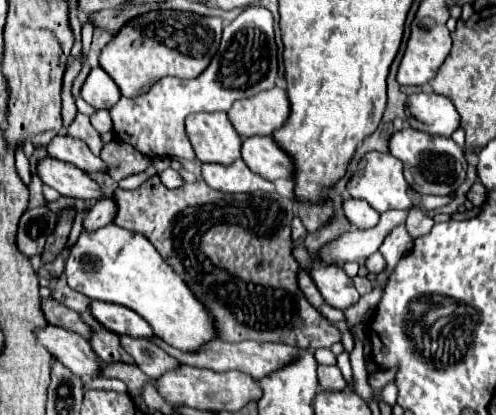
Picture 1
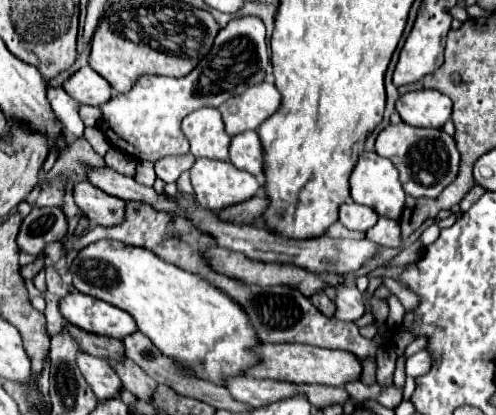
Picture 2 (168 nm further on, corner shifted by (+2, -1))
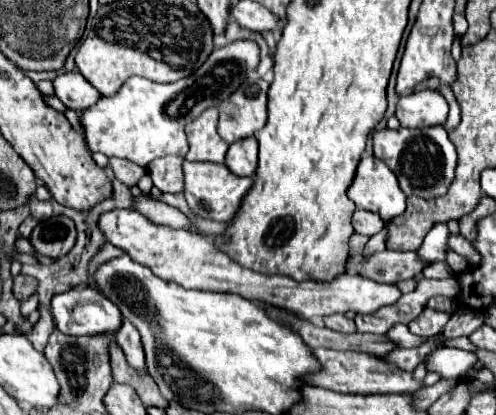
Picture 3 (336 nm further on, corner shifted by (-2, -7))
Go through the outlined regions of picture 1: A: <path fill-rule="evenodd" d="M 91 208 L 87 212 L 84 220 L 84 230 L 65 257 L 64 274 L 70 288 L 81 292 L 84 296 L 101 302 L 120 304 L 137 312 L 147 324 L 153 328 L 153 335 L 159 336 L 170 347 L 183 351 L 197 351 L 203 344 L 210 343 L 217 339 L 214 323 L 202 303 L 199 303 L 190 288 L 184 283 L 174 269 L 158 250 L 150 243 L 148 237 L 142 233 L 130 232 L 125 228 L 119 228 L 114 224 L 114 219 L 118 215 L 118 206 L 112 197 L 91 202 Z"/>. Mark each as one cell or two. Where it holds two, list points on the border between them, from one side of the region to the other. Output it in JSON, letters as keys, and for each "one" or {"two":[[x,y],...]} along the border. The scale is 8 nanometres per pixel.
{"A":{"two":[[113,221],[93,230],[84,229]]}}

